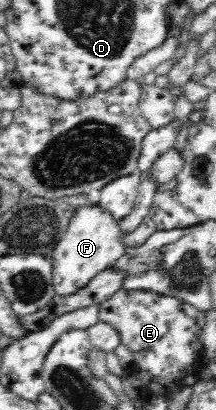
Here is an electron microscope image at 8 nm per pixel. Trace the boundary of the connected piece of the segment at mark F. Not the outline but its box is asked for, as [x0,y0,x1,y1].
[50,203,126,296]

